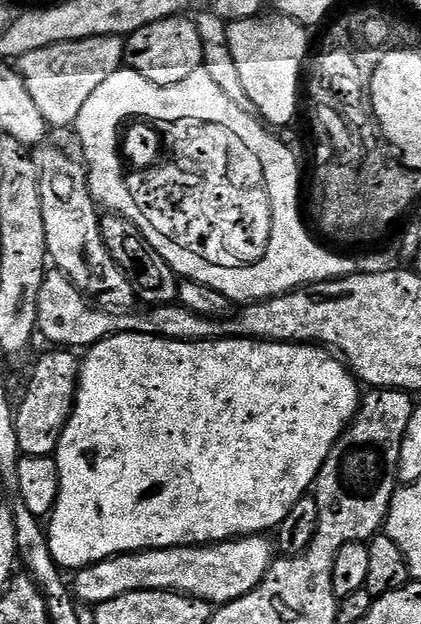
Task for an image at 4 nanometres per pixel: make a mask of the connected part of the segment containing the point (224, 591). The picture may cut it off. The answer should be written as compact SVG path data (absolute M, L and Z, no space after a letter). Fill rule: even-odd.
M264 534L242 536L238 540L224 540L221 544L202 544L191 548L151 548L145 552L123 552L120 556L111 556L88 568L81 568L75 573L76 581L73 579L70 587L77 601L93 606L110 602L110 598L122 598L122 594L127 592L142 590L180 592L193 600L205 600L207 604L219 606L250 594L250 590L254 590L254 586L258 586L258 582L262 582L262 578L268 573L273 559L273 541Z

